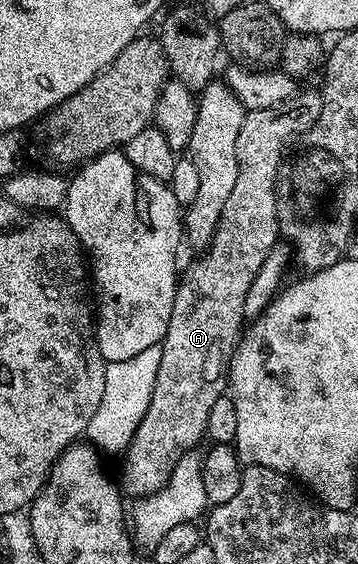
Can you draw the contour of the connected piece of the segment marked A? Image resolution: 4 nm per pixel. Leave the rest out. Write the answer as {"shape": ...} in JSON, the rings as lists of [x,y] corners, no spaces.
{"shape":[[[300,90],[284,101],[276,114],[280,116],[273,120],[268,120],[269,110],[254,110],[245,115],[242,130],[238,130],[238,179],[234,181],[234,190],[230,198],[226,198],[226,207],[222,209],[222,218],[210,251],[185,276],[183,273],[182,282],[176,285],[174,310],[170,310],[170,322],[162,341],[162,363],[158,365],[158,378],[154,378],[154,394],[150,394],[150,406],[142,422],[138,422],[134,438],[122,453],[124,469],[120,472],[119,483],[129,497],[147,497],[162,491],[175,474],[179,460],[189,455],[200,439],[205,439],[206,418],[210,415],[214,402],[218,402],[218,398],[225,395],[226,385],[229,383],[228,368],[232,364],[232,355],[236,352],[246,324],[243,318],[246,293],[258,275],[258,270],[262,270],[262,262],[266,262],[270,250],[277,247],[281,239],[280,227],[276,221],[276,174],[282,163],[280,147],[291,136],[303,137],[322,114],[323,105],[324,98],[319,91]]]}

